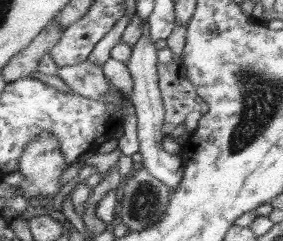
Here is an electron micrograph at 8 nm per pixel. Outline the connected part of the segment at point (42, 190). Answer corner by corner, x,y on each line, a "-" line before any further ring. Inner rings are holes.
46,130
23,149
18,171
25,176
25,180
16,186
16,190
27,199
49,200
61,190
59,178
67,167
59,139

